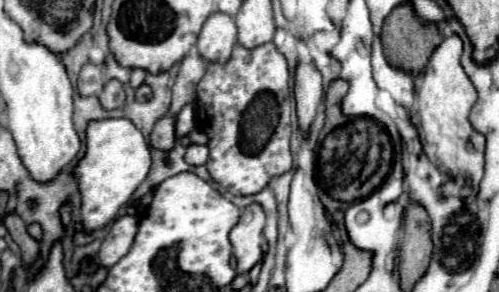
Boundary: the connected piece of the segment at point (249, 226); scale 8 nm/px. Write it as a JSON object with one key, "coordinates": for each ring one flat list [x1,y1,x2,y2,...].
{"coordinates":[[252,202,244,208,238,224,230,232,230,242,234,256,238,258,238,272,248,272,262,258,262,230,266,224,264,208,258,202]]}

